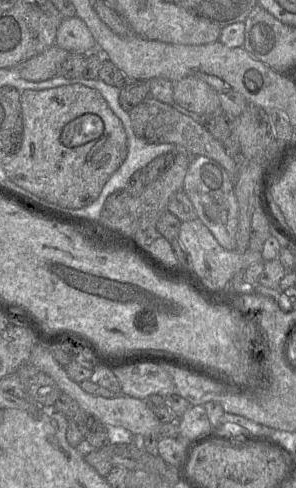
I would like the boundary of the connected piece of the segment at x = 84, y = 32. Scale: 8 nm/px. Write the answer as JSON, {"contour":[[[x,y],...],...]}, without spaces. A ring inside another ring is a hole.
{"contour":[[[76,16],[63,18],[55,44],[69,53],[88,55],[98,52],[97,44],[86,24]]]}

